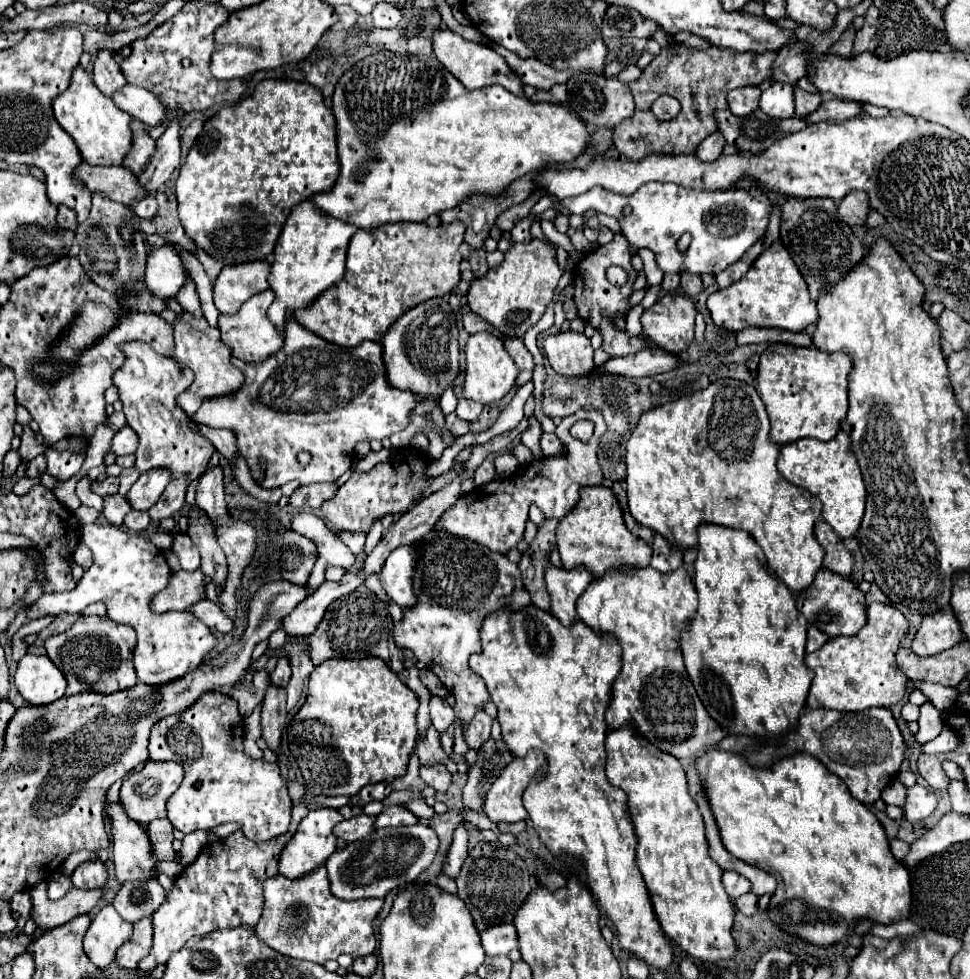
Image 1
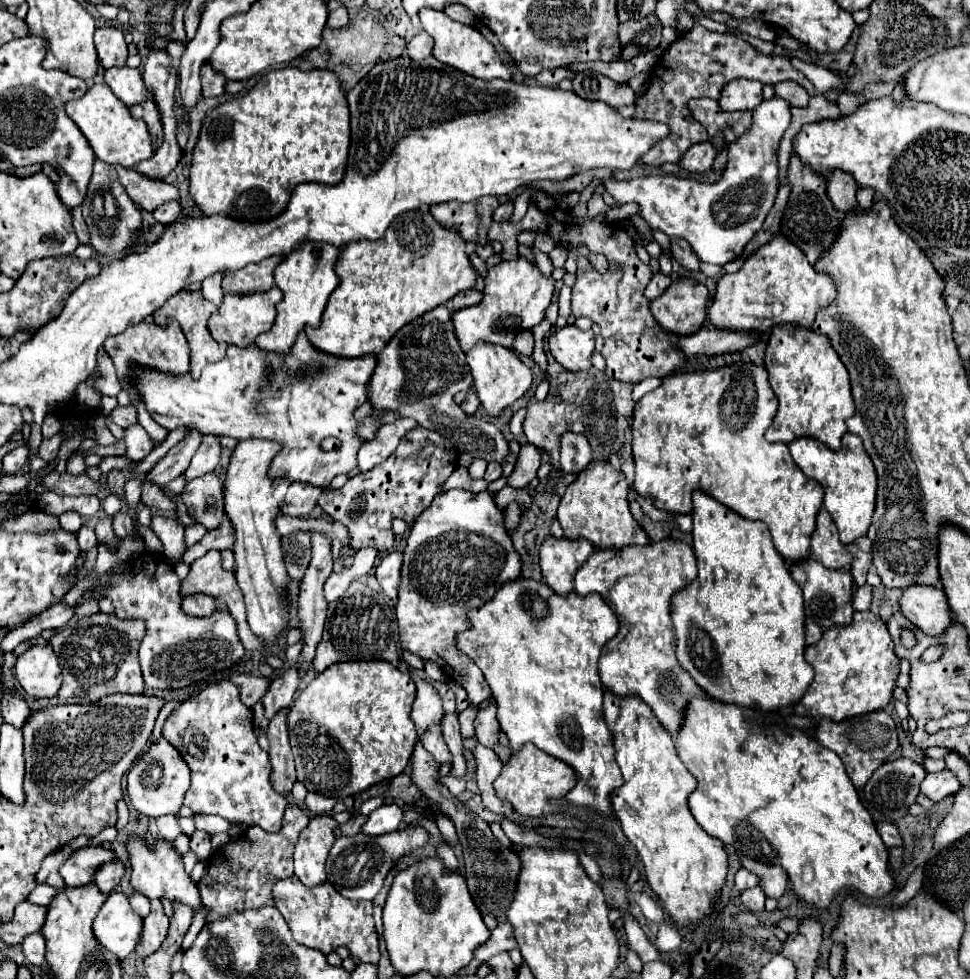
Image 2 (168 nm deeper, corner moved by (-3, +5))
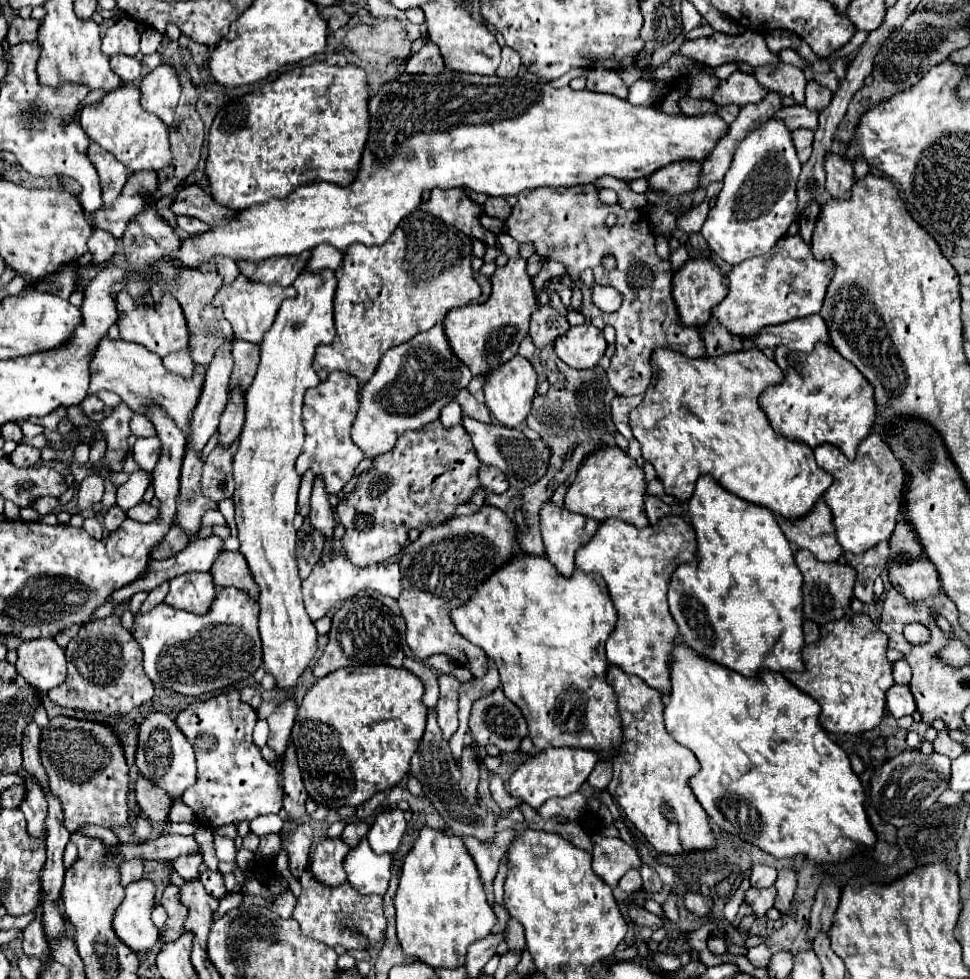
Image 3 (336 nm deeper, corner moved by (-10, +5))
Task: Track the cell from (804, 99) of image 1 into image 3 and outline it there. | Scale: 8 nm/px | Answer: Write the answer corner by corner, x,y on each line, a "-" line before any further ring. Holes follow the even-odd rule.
779,64
775,66
759,66
753,68
753,76
759,80
759,84
767,90
781,92
783,96
795,98
797,104
805,102
805,76
799,68
791,64

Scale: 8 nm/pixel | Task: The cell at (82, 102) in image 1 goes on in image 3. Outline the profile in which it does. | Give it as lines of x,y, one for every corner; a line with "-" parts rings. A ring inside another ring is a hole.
125,84
119,90
105,94
99,102
85,106
81,110
81,126
93,142
111,152
119,162
129,168
129,172
159,172
171,166
173,154
169,144
169,128
155,114
143,110
141,90
135,84

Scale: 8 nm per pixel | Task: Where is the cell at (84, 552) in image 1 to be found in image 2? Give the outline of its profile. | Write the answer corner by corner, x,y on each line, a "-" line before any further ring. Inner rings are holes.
82,526
80,532
78,532
78,546
80,546
80,550
82,552
90,552
92,548
96,548
96,544
98,544
98,540
94,536
94,530
88,528
88,526

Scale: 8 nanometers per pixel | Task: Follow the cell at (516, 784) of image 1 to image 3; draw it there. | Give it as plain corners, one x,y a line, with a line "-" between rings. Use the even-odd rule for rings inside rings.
545,748
537,756
523,762
509,780
509,794
515,798
521,798
531,808
539,808
547,798
553,796
569,796
581,788
581,784
587,780
591,770
597,764
597,754
593,750
583,748

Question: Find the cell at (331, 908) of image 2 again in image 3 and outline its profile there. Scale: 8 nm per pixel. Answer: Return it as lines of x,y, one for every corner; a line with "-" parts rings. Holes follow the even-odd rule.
303,872
301,876
303,894
297,898
297,906
293,912
293,918
301,924
301,930
305,936
315,938
327,946
345,946
367,950
373,942
381,940
385,934
385,916
383,916
383,898
379,894
363,896
357,890
349,886
349,882
329,888
321,882
313,880
309,872

